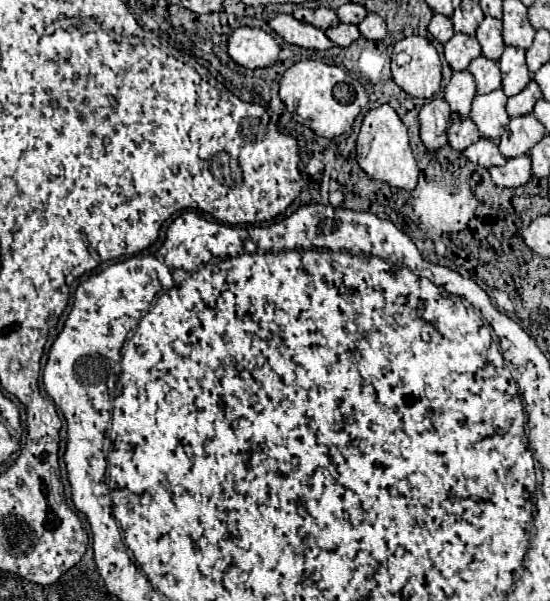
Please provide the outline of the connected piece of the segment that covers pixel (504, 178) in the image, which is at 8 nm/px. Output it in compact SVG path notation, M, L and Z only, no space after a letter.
M512 157L504 167L494 167L490 169L492 181L496 187L506 189L506 187L520 187L532 179L532 169L530 169L530 157Z

